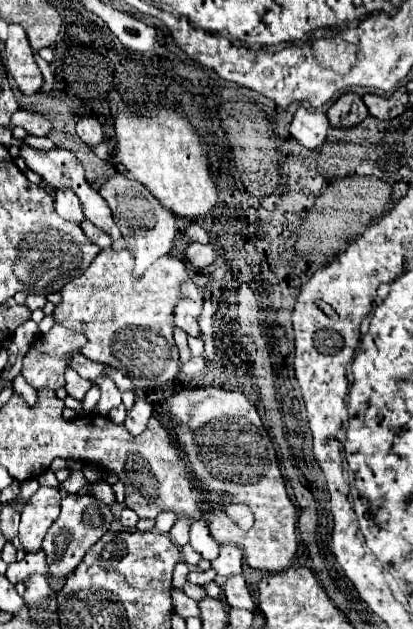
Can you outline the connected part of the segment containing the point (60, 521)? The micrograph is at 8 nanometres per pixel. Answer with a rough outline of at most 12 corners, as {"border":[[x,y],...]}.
{"border":[[68,495],[42,543],[48,575],[68,577],[114,515]]}

